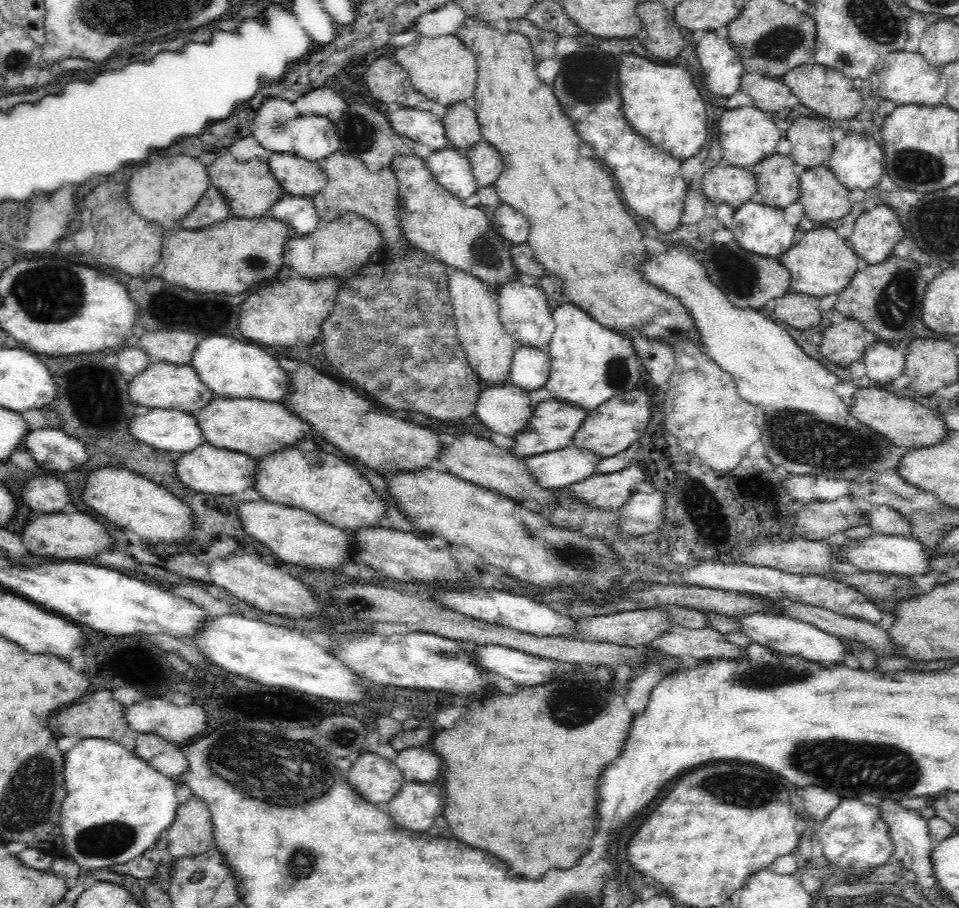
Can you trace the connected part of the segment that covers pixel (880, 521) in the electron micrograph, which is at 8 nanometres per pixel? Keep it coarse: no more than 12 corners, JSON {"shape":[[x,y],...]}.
{"shape":[[889,506],[868,510],[868,525],[884,535],[913,536],[910,521]]}

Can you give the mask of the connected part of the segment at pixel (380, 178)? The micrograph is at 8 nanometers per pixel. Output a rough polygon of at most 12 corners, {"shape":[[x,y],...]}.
{"shape":[[340,150],[316,163],[321,222],[367,217],[391,252],[408,246],[396,220],[398,179]]}

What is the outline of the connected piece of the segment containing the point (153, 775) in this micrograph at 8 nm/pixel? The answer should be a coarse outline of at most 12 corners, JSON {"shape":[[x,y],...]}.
{"shape":[[115,741],[64,754],[80,874],[154,848],[176,781]]}

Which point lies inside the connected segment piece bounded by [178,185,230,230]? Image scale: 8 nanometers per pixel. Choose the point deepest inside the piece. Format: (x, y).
(212, 208)

